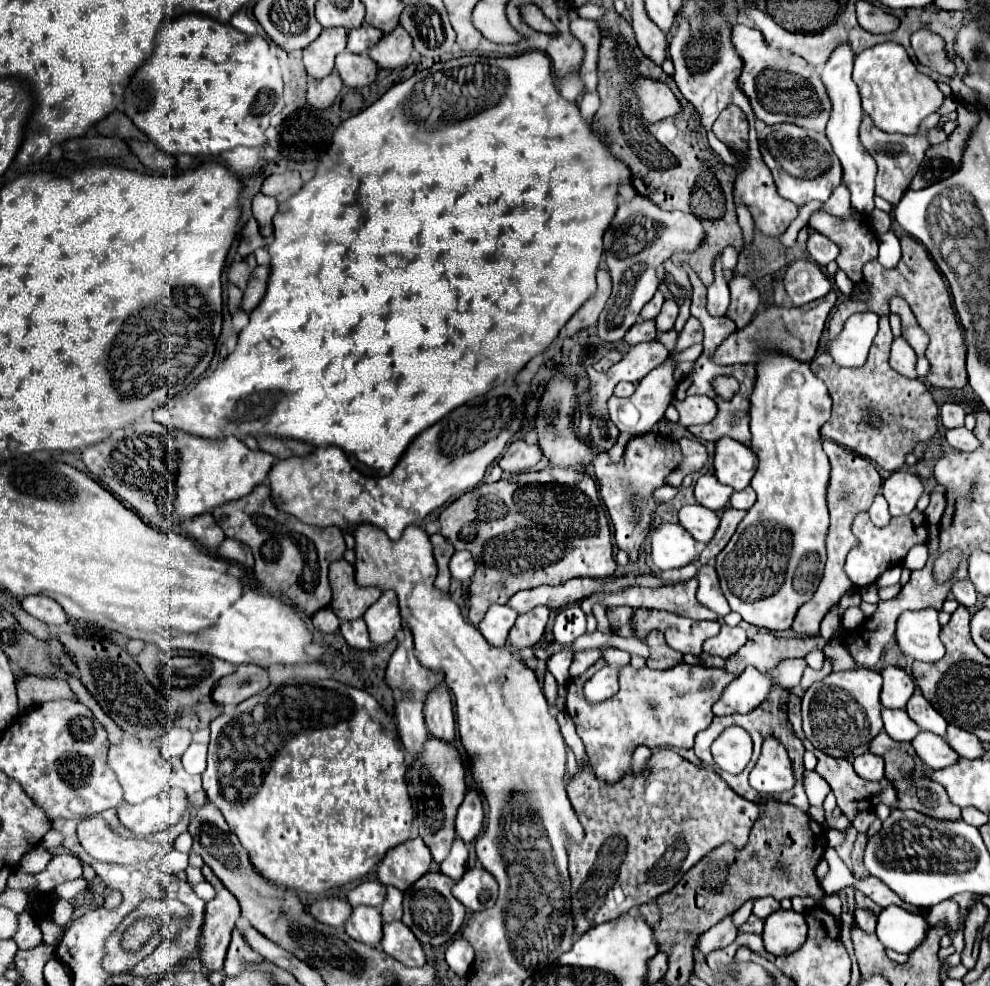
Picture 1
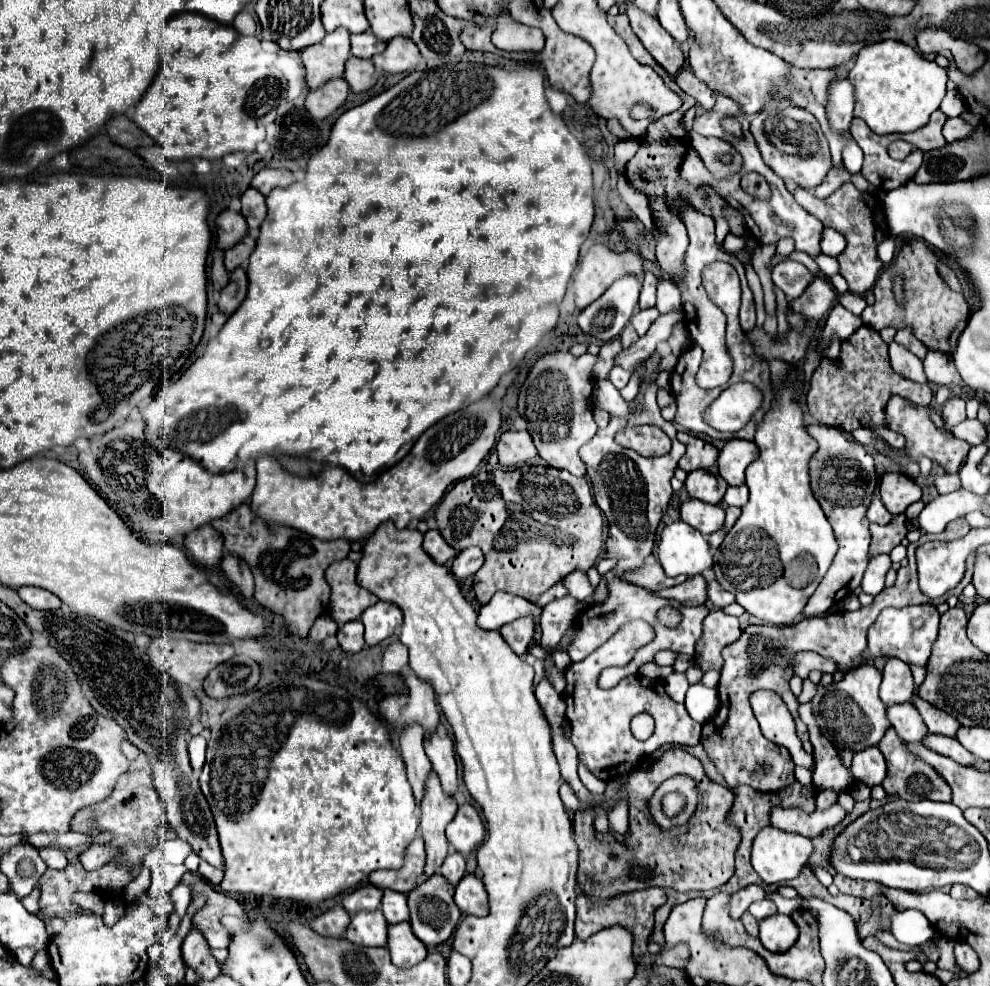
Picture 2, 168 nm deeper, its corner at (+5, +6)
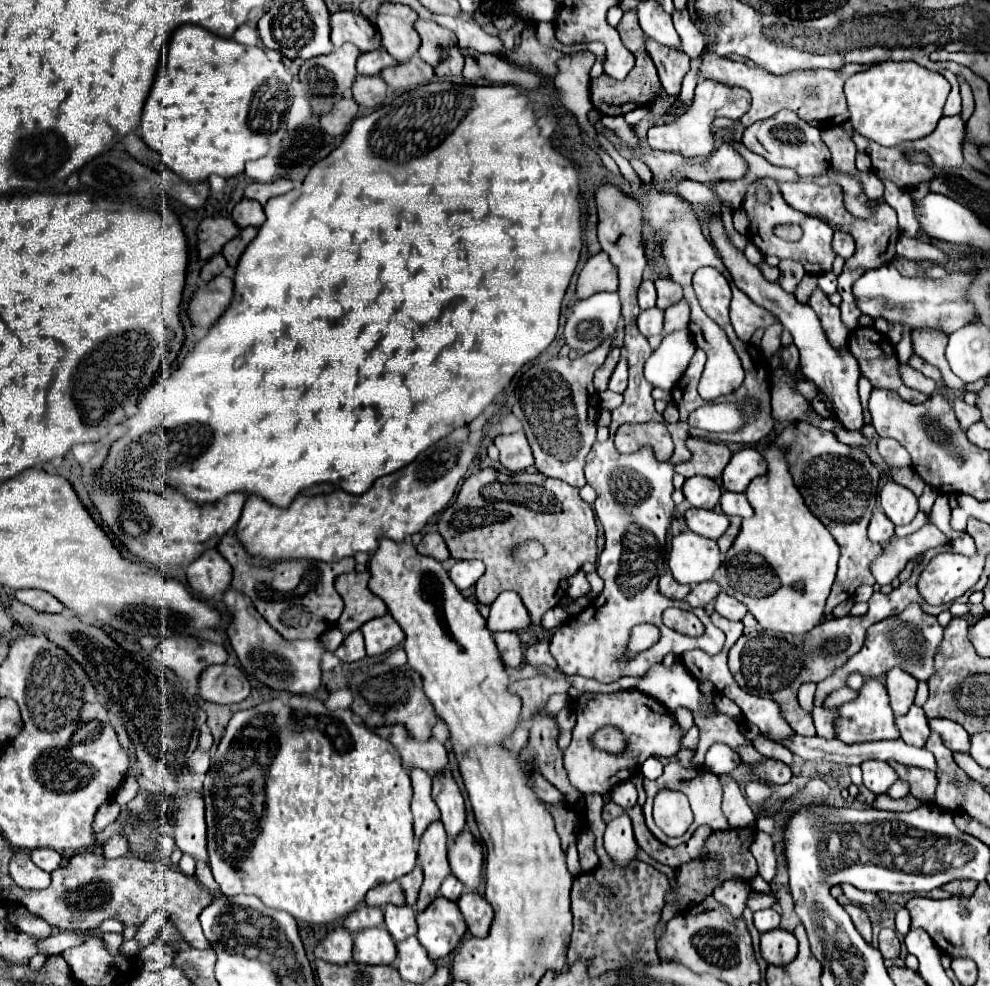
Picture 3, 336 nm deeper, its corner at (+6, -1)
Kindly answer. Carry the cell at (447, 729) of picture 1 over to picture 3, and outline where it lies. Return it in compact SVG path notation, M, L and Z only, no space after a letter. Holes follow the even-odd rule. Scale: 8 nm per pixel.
M449 771L433 781L433 799L441 811L441 823L449 841L455 841L455 837L465 829L465 805Z

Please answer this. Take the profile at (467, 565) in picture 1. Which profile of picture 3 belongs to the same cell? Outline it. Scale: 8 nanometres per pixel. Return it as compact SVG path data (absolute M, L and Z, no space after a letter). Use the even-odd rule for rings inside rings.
M457 561L451 569L449 569L449 577L455 583L455 587L459 591L469 589L471 585L477 583L477 579L483 575L485 565L483 561Z

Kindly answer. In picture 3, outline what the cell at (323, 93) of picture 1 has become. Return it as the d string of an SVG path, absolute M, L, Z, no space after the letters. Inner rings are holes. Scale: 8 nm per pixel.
M343 99L339 103L339 107L335 107L335 111L331 111L331 115L323 115L321 119L321 127L325 133L329 133L331 137L341 137L347 133L353 117L357 115L359 105L353 99Z

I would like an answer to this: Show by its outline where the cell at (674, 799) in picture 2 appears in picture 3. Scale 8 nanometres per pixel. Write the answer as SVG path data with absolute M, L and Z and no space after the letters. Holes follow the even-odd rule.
M661 789L655 795L653 819L667 837L681 837L693 823L693 813L687 797L681 791Z

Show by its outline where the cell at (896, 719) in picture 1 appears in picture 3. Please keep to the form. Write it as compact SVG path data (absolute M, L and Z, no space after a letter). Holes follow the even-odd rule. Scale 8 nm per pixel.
M913 705L909 709L909 713L903 717L897 717L895 723L897 723L897 729L901 731L901 737L907 745L925 747L931 731L929 731L929 723L927 723L927 717L925 717L921 707Z

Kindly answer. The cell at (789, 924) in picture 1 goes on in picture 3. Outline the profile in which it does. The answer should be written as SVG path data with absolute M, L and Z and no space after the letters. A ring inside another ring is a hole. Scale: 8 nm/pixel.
M773 929L761 935L761 957L777 967L789 965L797 955L797 939L785 929Z

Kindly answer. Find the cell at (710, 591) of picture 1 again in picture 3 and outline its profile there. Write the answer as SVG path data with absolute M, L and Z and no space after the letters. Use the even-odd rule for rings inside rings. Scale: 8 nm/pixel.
M721 591L717 601L715 601L715 611L721 613L723 617L731 619L731 621L743 621L743 617L747 615L749 609L743 603L739 603L735 597Z

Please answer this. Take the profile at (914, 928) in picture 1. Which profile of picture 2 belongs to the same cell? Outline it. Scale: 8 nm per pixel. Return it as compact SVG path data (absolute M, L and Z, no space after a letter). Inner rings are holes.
M896 910L894 914L890 914L888 920L888 930L892 932L892 936L912 948L934 938L932 924L918 910Z

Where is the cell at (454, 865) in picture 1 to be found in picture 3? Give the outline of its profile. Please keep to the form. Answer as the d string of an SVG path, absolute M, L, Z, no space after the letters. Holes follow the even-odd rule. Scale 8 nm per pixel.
M449 875L443 881L443 885L441 885L441 895L445 899L449 899L449 901L457 901L461 897L461 893L463 893L463 885L459 883L459 879L455 879L453 875Z

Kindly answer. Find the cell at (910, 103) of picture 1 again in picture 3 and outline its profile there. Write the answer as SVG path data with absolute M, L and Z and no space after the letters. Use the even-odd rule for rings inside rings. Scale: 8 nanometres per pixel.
M883 61L847 79L845 95L851 113L849 123L863 137L883 147L915 141L935 131L943 117L949 91L951 85L943 75L931 73L915 61Z

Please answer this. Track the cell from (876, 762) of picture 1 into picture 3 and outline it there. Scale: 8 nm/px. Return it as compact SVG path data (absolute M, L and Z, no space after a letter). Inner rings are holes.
M867 761L861 765L863 769L863 785L875 795L885 793L899 777L885 761Z

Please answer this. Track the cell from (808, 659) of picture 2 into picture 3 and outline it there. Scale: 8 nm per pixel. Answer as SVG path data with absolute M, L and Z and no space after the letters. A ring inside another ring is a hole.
M917 603L909 605L903 613L895 617L887 617L867 629L867 639L863 649L849 659L843 667L839 667L831 677L817 683L815 705L823 705L823 701L837 689L847 685L847 677L851 673L861 673L865 679L875 679L885 675L893 667L901 667L905 673L913 675L917 681L929 681L935 675L933 657L943 639L943 627L937 623L933 615L927 615Z

